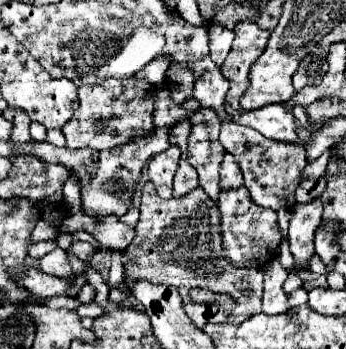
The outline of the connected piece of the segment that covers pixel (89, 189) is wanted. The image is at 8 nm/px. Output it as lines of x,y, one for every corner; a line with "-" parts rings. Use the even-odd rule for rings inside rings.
157,89
155,95
155,133
151,137
145,139
133,139
127,141
125,145
117,147
117,149
109,149
109,151
95,151
95,149
69,149
69,147
55,147
49,145
47,141
43,143
29,143
23,145
21,149
17,149
17,153
23,155
37,155
47,163
63,163
67,169
75,169
75,173
81,179
81,203
87,215
93,217
103,217
103,215
117,215
121,217
123,213
127,213
127,209
131,207
131,197
135,191
135,185
139,181
141,175
141,167
147,163
149,157
169,149
169,131
175,123
183,121
183,119
191,119
193,113
199,111
199,101
197,99
189,99
183,101
181,105
177,105
169,93
169,89

